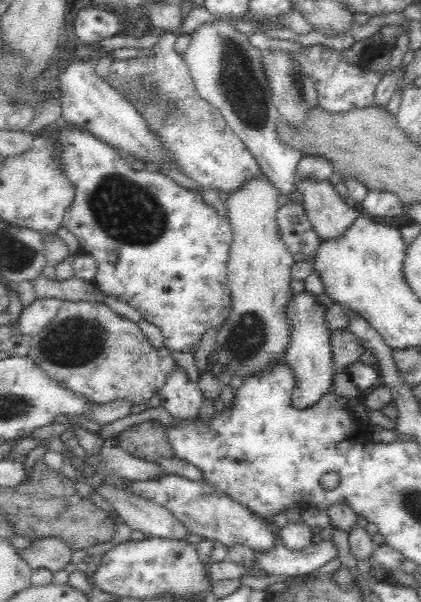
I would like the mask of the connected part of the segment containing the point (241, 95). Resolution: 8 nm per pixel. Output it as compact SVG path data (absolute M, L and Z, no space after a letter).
M224 21L201 25L199 29L195 29L195 32L191 33L191 40L187 48L182 51L181 56L189 68L199 95L218 109L226 124L233 130L233 133L249 148L249 152L255 157L261 172L273 184L274 189L283 197L287 197L287 202L291 202L289 195L297 191L294 172L297 163L305 155L302 154L302 151L297 151L297 149L281 143L278 138L276 125L279 121L279 112L277 112L277 108L273 104L269 78L267 78L265 68L263 68L262 50L251 44L251 41L249 41L250 35L237 31L234 26Z

